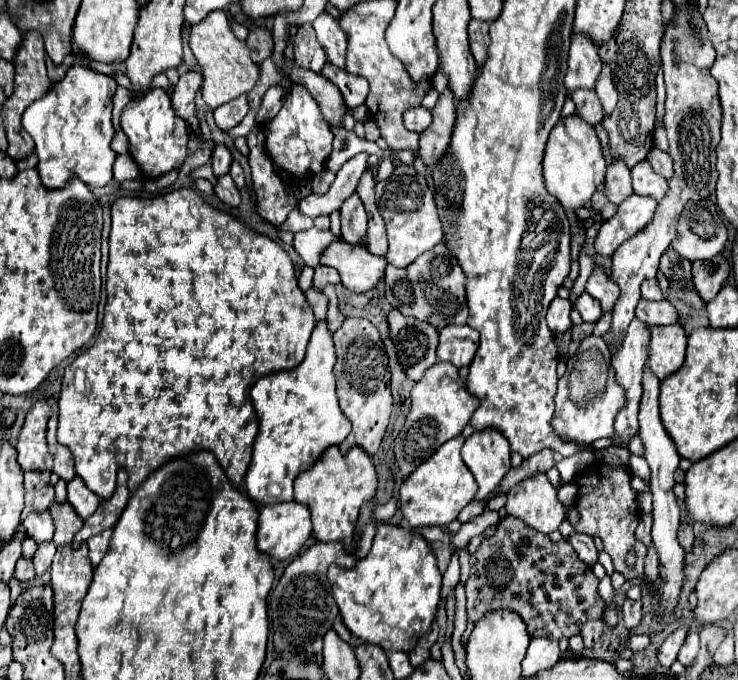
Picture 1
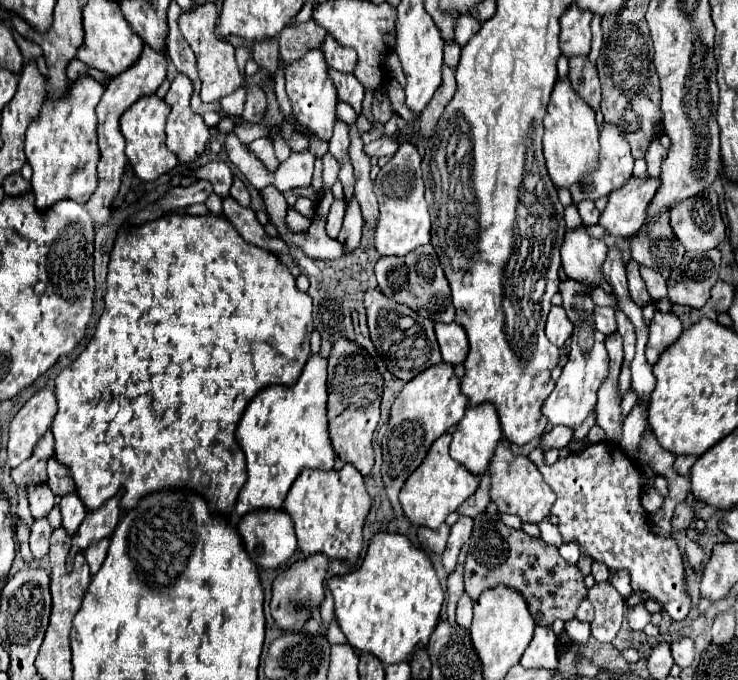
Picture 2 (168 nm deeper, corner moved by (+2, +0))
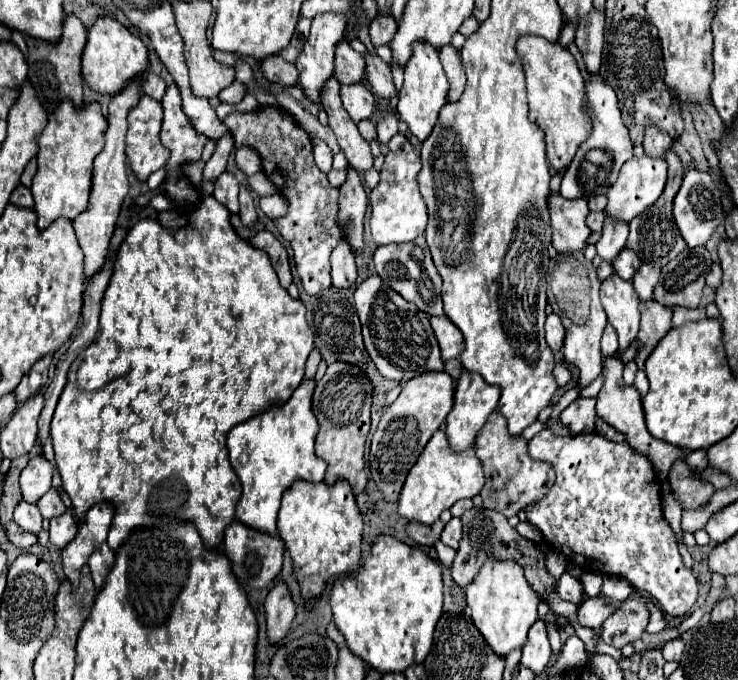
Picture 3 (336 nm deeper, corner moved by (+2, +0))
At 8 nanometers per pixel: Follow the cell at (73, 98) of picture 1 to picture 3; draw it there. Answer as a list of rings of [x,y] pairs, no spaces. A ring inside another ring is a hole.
[[[61,102],[61,106],[49,116],[47,126],[37,140],[39,168],[31,186],[39,230],[45,230],[57,218],[75,220],[75,216],[89,208],[93,160],[105,146],[105,130],[107,120],[103,118],[97,102],[81,110],[77,110],[71,102]]]

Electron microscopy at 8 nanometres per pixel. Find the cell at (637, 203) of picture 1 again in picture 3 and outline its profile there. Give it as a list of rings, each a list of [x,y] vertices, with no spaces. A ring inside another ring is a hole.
[[[633,156],[629,162],[623,164],[617,182],[609,188],[609,192],[607,192],[609,204],[607,204],[605,212],[611,218],[631,222],[637,214],[641,214],[645,208],[649,208],[661,196],[665,182],[667,182],[667,162],[663,158],[649,158],[649,156],[637,158],[637,156]]]

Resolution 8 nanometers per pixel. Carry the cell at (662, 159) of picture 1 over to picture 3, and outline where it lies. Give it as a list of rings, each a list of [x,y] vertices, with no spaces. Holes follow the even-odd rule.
[[[649,124],[645,128],[645,140],[643,140],[643,148],[645,148],[645,154],[649,156],[659,156],[659,158],[665,158],[665,150],[671,146],[673,138],[669,134],[665,134],[665,130]]]

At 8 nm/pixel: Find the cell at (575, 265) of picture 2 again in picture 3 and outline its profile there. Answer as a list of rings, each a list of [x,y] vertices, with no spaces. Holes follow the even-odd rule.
[[[549,192],[549,214],[551,214],[551,228],[553,228],[553,246],[557,252],[575,252],[585,250],[587,236],[591,230],[585,224],[589,214],[587,200],[569,200],[561,194]]]

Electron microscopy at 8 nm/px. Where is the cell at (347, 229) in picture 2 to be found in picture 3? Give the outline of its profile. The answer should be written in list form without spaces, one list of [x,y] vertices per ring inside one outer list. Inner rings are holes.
[[[341,240],[331,254],[331,280],[333,280],[331,284],[335,288],[349,288],[353,286],[355,278],[357,278],[355,252],[345,240]]]

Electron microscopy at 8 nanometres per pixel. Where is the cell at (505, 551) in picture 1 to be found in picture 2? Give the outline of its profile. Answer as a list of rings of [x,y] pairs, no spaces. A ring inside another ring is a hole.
[[[485,514],[483,526],[475,532],[475,540],[467,554],[465,592],[471,600],[477,600],[485,590],[495,586],[517,590],[525,598],[535,624],[547,628],[551,628],[555,620],[573,620],[577,606],[587,594],[583,572],[575,564],[565,562],[557,546],[545,544],[541,538],[533,538],[521,528],[509,528],[499,518]]]

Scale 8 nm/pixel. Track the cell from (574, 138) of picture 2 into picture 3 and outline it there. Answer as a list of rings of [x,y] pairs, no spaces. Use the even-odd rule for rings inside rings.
[[[521,36],[517,40],[517,54],[527,78],[531,118],[545,132],[547,162],[555,170],[561,170],[571,164],[577,146],[589,136],[589,118],[585,118],[585,112],[581,110],[581,102],[585,100],[583,74],[571,52],[559,42],[547,42],[539,36]]]

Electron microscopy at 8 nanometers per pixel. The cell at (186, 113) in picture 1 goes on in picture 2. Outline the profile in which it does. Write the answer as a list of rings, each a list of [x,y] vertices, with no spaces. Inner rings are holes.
[[[177,74],[165,96],[165,102],[171,106],[165,128],[167,146],[177,154],[179,162],[197,160],[209,142],[209,126],[203,122],[203,116],[189,108],[191,94],[193,82],[185,74]]]

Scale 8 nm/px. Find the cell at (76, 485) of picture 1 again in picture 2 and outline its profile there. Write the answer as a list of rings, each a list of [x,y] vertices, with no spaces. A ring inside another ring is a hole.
[[[71,492],[71,494],[65,494],[59,502],[61,506],[61,514],[63,514],[63,524],[65,530],[73,536],[77,532],[77,526],[83,522],[83,518],[87,516],[87,506],[85,502],[79,498],[77,492]]]

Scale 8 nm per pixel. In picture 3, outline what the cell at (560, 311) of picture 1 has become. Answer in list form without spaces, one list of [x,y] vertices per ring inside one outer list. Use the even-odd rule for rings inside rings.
[[[549,314],[547,316],[547,322],[545,322],[545,332],[547,332],[547,344],[549,348],[555,352],[555,350],[561,350],[563,348],[563,336],[565,336],[565,330],[563,330],[563,324],[561,324],[561,318],[557,314]]]

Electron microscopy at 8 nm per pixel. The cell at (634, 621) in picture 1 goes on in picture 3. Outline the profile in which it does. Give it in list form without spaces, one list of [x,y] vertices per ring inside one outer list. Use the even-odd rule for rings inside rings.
[[[631,596],[619,604],[619,608],[601,624],[601,638],[615,646],[623,648],[633,640],[641,638],[649,622],[649,608],[639,596]]]

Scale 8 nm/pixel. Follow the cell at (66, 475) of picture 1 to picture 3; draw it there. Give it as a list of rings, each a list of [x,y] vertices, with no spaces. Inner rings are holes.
[[[49,490],[49,492],[37,502],[37,506],[39,506],[43,518],[47,518],[47,520],[57,518],[57,516],[61,516],[61,514],[67,510],[65,504],[61,502],[61,498],[59,498],[59,494],[57,494],[55,490]]]

